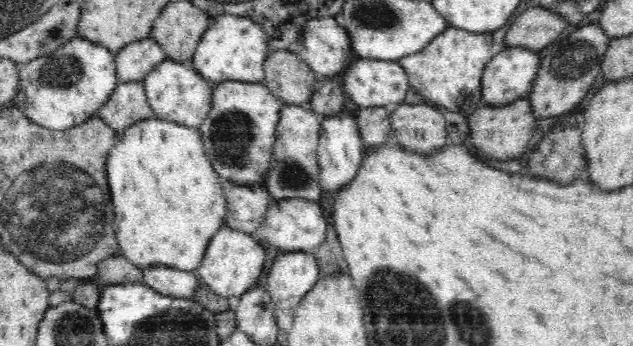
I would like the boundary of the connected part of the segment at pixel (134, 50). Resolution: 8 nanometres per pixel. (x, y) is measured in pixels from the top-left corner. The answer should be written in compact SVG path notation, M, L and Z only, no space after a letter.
M152 36L129 43L115 54L117 79L142 82L155 65L166 59L166 50Z

